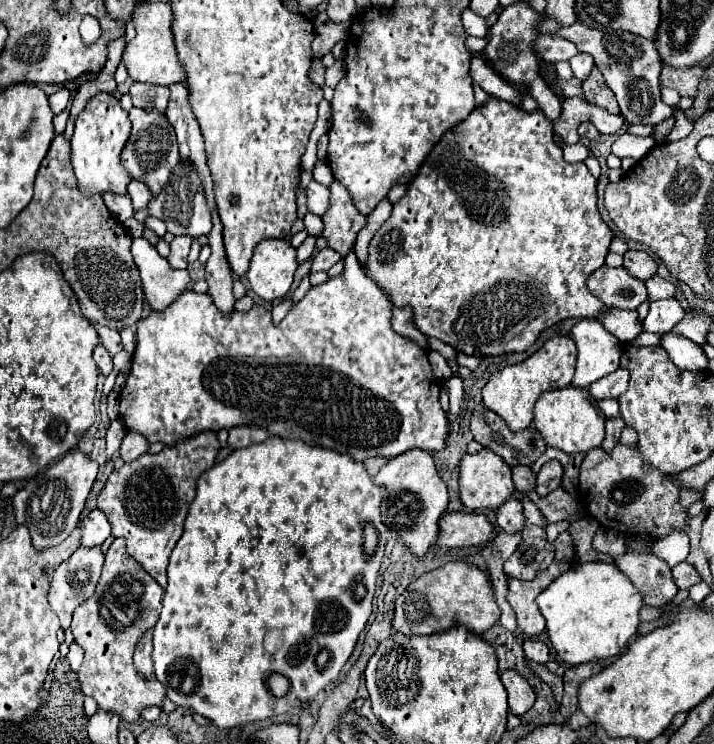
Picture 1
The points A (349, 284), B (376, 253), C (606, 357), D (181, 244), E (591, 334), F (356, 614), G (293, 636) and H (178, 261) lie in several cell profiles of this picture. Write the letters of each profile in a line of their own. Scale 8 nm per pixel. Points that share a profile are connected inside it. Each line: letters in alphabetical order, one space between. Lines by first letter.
A
B
C E
D H
F G

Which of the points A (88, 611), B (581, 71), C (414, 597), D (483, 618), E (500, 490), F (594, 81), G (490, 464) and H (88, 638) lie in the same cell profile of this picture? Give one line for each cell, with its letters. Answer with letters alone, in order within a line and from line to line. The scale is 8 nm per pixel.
A H
B
C D
E G
F

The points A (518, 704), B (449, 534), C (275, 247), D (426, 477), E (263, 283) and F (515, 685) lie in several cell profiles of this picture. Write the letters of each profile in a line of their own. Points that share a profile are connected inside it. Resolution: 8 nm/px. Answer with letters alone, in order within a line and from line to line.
A F
B
C E
D

